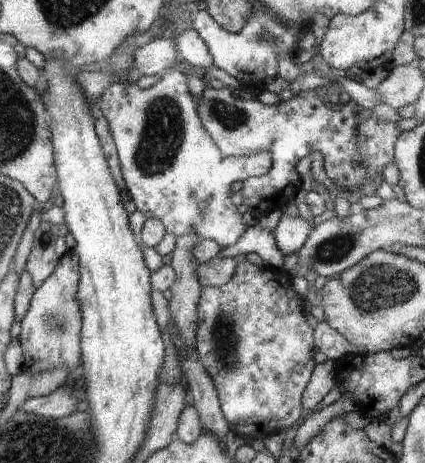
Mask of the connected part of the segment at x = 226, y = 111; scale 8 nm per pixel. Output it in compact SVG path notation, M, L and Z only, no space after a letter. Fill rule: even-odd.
M206 85L200 99L198 99L198 117L216 143L218 149L228 156L252 156L257 152L270 152L273 159L273 167L266 175L256 178L246 179L242 183L242 189L239 193L242 195L243 204L248 210L258 215L264 215L273 210L284 210L291 201L301 194L300 177L296 172L297 163L305 156L322 153L325 156L325 173L337 183L341 188L341 193L352 193L358 186L363 186L365 170L363 162L357 153L355 147L356 132L356 110L361 108L356 102L348 100L348 104L333 106L329 101L326 88L318 88L309 91L300 91L294 94L294 98L289 102L282 101L276 105L267 106L260 101L253 99L245 101L242 98L236 98L230 87L214 89Z

